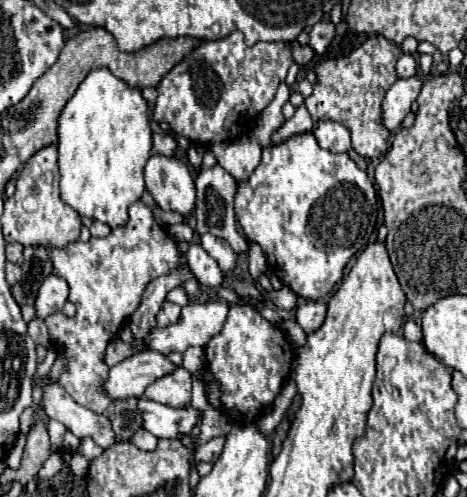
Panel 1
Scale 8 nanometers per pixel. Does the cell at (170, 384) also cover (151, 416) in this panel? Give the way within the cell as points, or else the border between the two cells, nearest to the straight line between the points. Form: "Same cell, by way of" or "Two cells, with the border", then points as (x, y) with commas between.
Two cells, with the border (144, 395), (146, 398), (154, 400), (154, 402), (159, 402), (160, 404), (171, 406), (172, 408), (182, 409), (190, 406)

